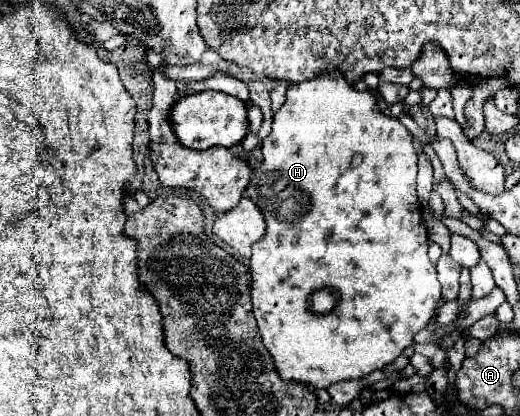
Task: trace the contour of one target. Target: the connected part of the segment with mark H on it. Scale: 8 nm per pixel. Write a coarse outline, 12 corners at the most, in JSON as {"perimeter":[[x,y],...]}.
{"perimeter":[[287,89],[245,189],[281,379],[393,363],[441,301],[399,119]]}

